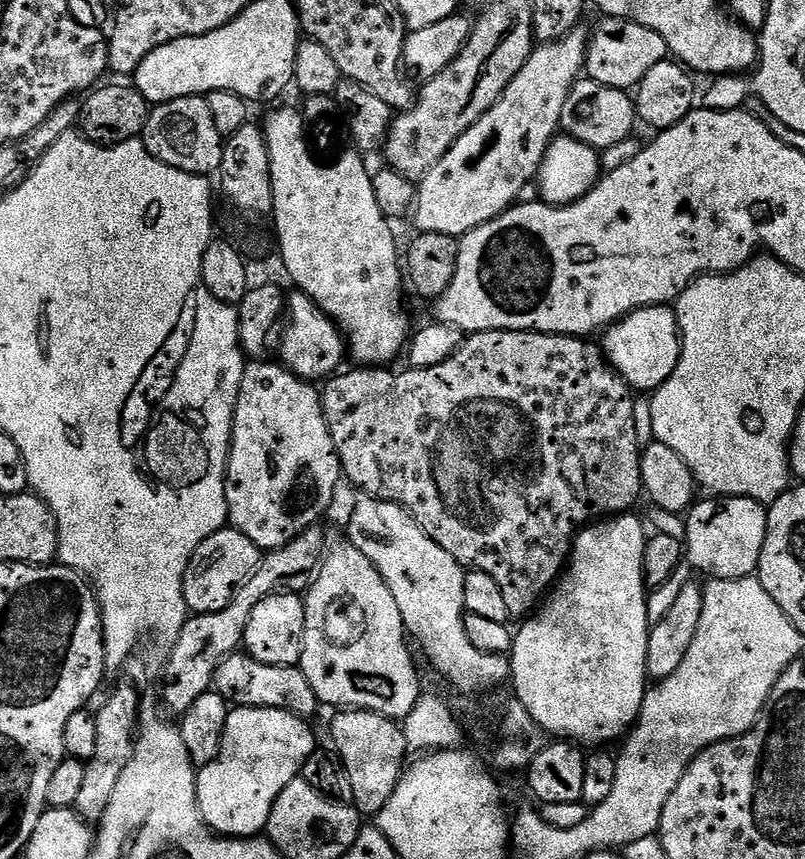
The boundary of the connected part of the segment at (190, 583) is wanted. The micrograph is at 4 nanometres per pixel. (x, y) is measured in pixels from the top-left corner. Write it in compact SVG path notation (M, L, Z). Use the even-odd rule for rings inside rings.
M225 526L219 528L206 542L202 542L194 550L190 562L186 566L184 575L184 597L189 613L217 612L226 610L230 598L250 578L250 574L260 564L262 550L246 534L242 534L236 528Z

